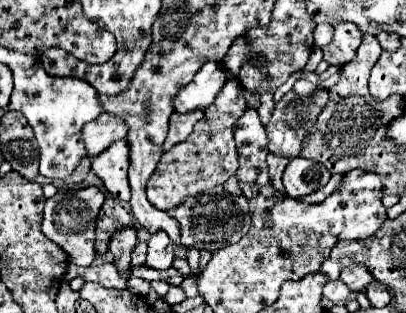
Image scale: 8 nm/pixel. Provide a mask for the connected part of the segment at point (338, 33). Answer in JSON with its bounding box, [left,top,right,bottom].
[323,22,361,66]

